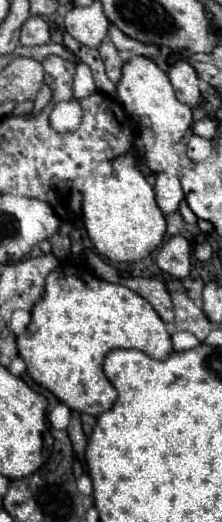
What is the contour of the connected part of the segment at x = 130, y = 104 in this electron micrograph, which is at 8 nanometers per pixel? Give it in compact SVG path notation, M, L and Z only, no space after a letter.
M135 56L123 64L121 80L117 82L117 100L141 128L151 128L163 142L177 144L191 128L193 108L177 100L167 74L147 56Z

